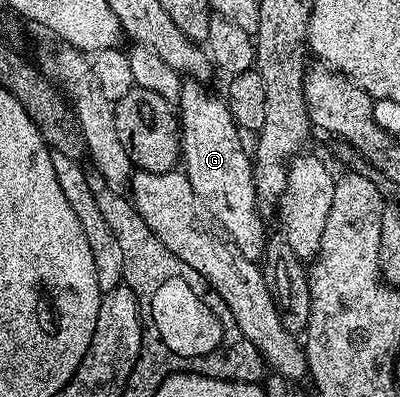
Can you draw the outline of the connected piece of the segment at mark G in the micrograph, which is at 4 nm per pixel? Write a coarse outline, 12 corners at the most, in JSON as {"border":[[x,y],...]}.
{"border":[[179,89],[181,168],[245,258],[267,247],[226,99]]}

